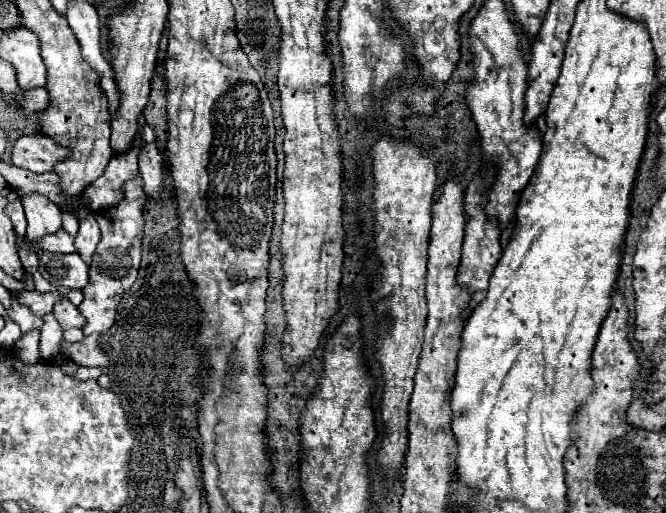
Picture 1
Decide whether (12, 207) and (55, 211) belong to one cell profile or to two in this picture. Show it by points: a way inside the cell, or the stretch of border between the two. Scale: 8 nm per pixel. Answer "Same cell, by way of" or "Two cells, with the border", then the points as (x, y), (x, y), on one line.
Two cells, with the border (20, 198), (21, 202), (23, 203), (24, 213), (28, 222), (28, 227), (26, 229), (26, 237)

